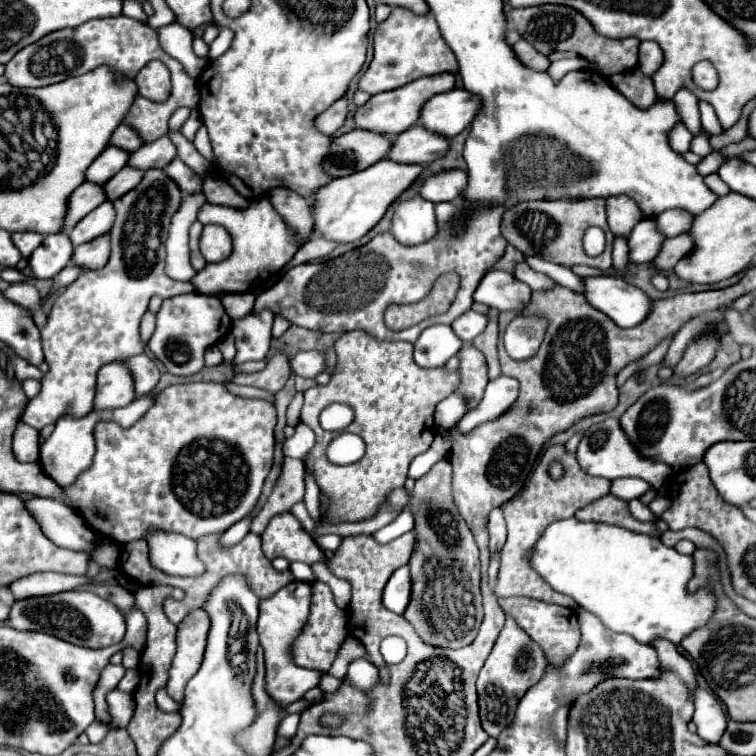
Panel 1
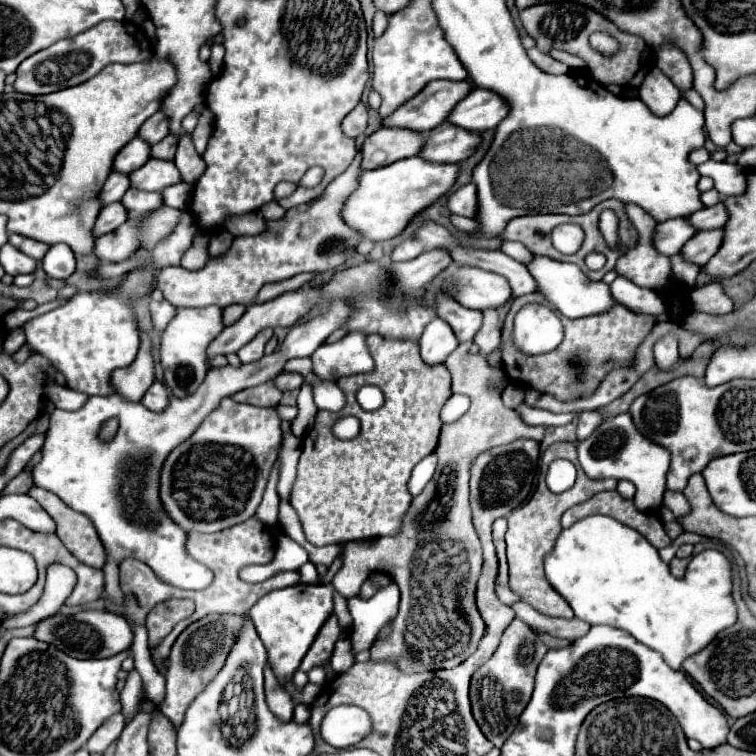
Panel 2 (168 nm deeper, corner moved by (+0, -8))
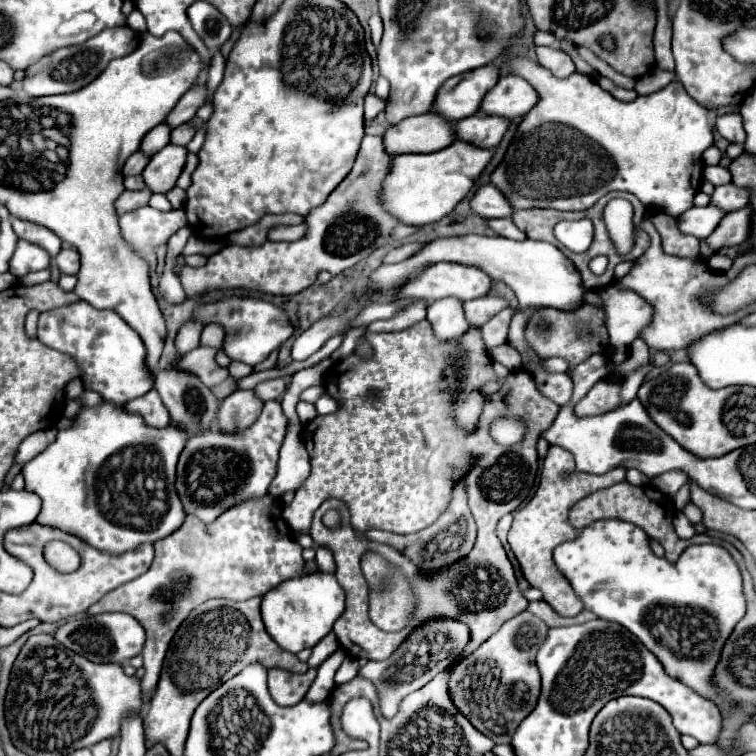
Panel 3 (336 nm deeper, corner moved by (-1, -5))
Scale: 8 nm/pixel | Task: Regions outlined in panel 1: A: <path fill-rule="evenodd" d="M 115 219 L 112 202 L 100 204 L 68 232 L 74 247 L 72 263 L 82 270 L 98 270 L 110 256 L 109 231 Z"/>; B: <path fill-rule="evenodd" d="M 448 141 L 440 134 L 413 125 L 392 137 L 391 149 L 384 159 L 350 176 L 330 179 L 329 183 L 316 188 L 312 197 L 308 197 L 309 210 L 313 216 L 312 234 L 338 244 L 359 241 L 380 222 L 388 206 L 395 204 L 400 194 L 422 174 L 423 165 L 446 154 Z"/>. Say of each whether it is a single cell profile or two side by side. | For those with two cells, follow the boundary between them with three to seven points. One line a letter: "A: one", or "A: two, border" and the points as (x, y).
A: two, border (107, 234), (99, 235), (95, 239), (90, 239), (74, 247)
B: two, border (383, 159), (389, 159), (398, 163), (417, 163), (422, 166)

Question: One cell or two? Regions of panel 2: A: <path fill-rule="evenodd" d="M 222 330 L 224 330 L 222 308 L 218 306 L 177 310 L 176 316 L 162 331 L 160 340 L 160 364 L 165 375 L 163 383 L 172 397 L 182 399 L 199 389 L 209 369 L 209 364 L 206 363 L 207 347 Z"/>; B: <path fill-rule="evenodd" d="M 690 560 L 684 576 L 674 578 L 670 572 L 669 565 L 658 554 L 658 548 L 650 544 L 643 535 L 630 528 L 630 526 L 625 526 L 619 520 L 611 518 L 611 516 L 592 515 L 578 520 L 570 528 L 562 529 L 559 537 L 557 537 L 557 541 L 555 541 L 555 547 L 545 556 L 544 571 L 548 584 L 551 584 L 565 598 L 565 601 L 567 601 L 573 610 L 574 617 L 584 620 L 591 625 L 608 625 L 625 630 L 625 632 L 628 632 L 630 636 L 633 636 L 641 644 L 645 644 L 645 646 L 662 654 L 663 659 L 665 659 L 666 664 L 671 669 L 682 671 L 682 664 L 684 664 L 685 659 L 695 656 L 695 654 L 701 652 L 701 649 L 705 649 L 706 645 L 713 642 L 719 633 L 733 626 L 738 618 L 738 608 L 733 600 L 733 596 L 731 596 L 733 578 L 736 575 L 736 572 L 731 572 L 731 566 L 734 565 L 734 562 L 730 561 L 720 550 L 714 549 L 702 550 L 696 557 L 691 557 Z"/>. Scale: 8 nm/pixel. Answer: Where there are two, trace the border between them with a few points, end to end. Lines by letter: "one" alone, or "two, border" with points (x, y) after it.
A: one
B: one

